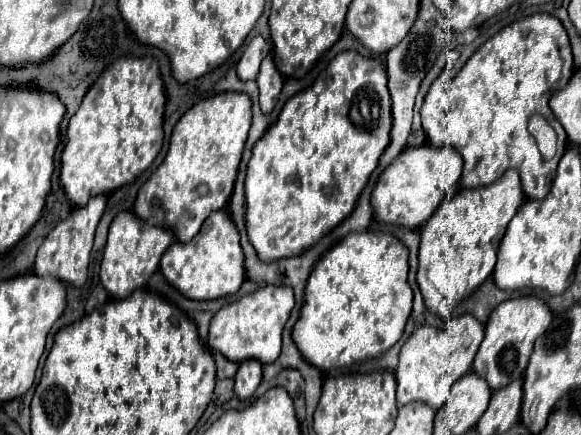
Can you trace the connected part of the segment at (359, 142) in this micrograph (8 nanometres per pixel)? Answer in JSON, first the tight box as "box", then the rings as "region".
{"box":[245,51,391,263],"region":[[[357,51],[339,53],[315,79],[313,87],[295,93],[285,103],[277,123],[271,125],[253,147],[245,179],[245,223],[257,257],[265,263],[273,263],[283,257],[299,255],[335,229],[353,211],[359,193],[389,145],[389,131],[391,99],[385,67],[375,59],[361,57]]]}

